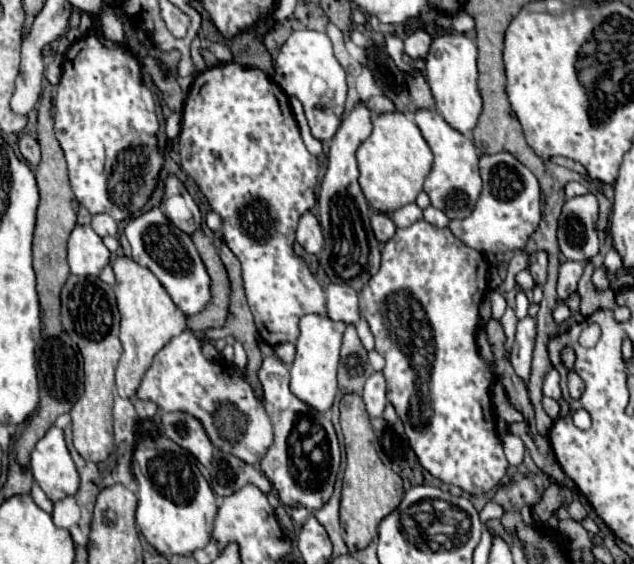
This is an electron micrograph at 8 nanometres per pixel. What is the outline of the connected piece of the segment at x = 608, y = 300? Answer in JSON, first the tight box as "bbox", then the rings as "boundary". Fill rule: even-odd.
{"bbox":[579,261,617,317],"boundary":[[[591,261],[585,265],[583,277],[579,281],[579,295],[581,295],[581,315],[589,317],[591,313],[599,309],[617,309],[615,305],[615,293],[611,289],[607,291],[595,291],[591,285],[591,277],[594,272],[594,266]]]}

